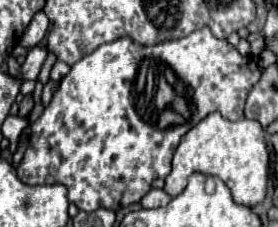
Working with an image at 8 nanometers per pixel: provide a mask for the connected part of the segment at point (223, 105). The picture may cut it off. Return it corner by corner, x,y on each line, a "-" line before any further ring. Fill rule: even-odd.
208,27
154,47
134,43
128,37
104,43
94,53
72,65
70,73
60,81
60,89
56,89
50,105
32,123
28,147
16,169
18,179
28,185
66,185
70,203
80,211
96,211
102,207
120,211
122,207
136,205
152,189
154,179
164,179
170,173
174,149
184,133
188,133
198,121
214,111
228,121
242,119
248,91
260,75
256,59
242,57
236,47
228,45
224,39
216,39
-
156,81
166,81
170,91
162,117
160,111
156,111
154,99
150,99
150,87
156,89

